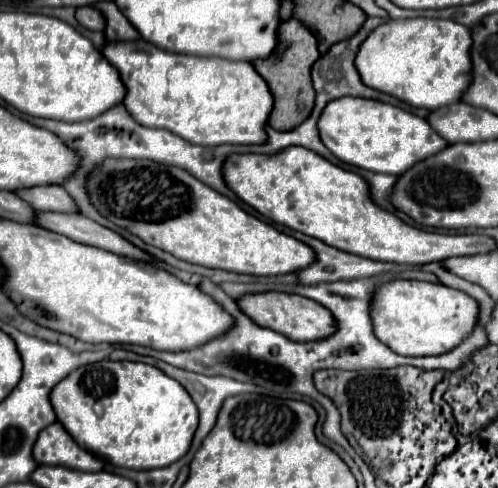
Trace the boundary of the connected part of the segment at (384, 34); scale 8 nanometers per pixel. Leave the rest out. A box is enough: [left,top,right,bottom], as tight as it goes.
[356,18,472,110]

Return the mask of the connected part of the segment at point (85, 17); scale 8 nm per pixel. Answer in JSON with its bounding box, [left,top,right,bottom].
[76,6,106,32]

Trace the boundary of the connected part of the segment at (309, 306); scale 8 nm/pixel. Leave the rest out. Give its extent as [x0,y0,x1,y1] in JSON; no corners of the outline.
[238,292,336,342]

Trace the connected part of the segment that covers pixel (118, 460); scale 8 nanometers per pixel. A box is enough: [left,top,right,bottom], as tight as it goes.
[50,360,198,468]

